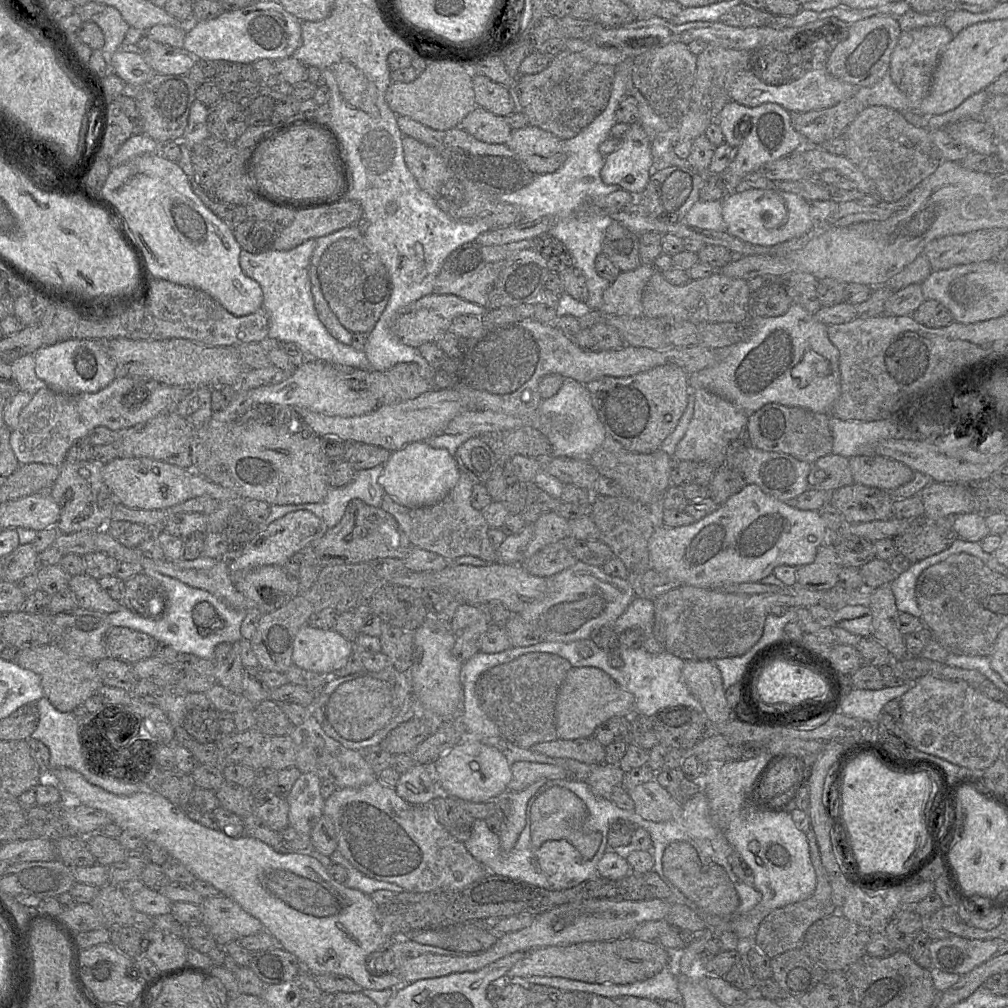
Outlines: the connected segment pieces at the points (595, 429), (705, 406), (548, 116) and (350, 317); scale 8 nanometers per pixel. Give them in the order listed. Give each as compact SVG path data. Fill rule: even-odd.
M565 379L556 394L542 399L539 412L542 415L540 432L548 438L552 446L551 455L553 457L589 460L606 437L604 426L593 407L591 393L586 384L573 379Z
M692 389L694 396L694 413L683 438L677 444L674 461L689 460L722 465L726 458L727 446L740 439L745 433L748 415L730 401L705 389Z
M561 51L542 71L517 77L516 90L522 112L530 125L550 132L561 140L572 138L606 108L615 72L613 65L593 62L573 51Z
M339 239L322 255L318 277L324 298L346 329L368 333L374 328L392 291L389 273L376 254L353 239Z

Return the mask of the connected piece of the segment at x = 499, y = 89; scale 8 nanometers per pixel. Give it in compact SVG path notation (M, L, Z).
M473 74L472 82L477 106L503 117L514 113L514 102L507 87L483 74Z

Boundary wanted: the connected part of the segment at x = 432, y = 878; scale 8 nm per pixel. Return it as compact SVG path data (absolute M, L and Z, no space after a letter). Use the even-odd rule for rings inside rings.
M379 779L357 788L337 788L323 804L323 815L331 819L339 852L364 875L396 884L404 891L446 892L461 890L481 879L489 871L467 851L464 843L456 840L438 822L429 804L412 804L400 798L395 788Z

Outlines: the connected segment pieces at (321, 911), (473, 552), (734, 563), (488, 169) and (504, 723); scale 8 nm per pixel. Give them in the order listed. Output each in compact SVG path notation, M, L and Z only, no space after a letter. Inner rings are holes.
M69 768L52 769L48 774L48 779L45 780L53 781L60 789L65 790L71 796L71 799L74 800L75 802L105 812L112 819L112 823L119 826L122 830L129 830L136 832L140 836L142 836L144 840L154 842L157 845L164 848L169 853L171 858L178 860L186 868L188 868L189 871L193 873L193 875L196 877L196 879L200 879L212 884L220 891L221 895L224 895L234 900L246 912L248 912L250 915L258 919L263 924L264 929L268 931L272 935L272 937L276 940L278 945L280 945L285 950L295 955L302 964L303 969L306 972L310 973L312 976L319 976L326 974L343 975L351 978L355 983L357 983L364 989L370 989L370 990L385 990L389 988L396 989L402 984L402 980L399 978L398 975L394 974L393 972L383 975L376 975L368 968L367 965L368 960L372 955L385 950L387 945L394 940L390 939L382 931L380 925L378 924L376 920L377 905L375 904L375 902L370 898L369 895L359 890L348 888L344 884L335 881L329 875L328 870L317 859L312 857L309 853L296 853L296 852L280 853L274 850L271 846L267 845L266 843L248 835L244 835L241 837L229 837L219 829L207 829L200 823L194 822L191 819L189 819L184 813L183 810L184 807L179 807L177 805L172 804L168 799L166 799L162 795L154 791L145 790L129 796L116 795L96 785L89 783L82 774Z
M460 472L459 480L440 502L421 507L406 507L384 494L380 507L398 522L414 548L436 553L449 561L462 556L474 556L488 563L499 561L497 549L488 538L490 528L481 511L472 507L470 498L473 483Z
M746 484L746 486L741 491L729 497L722 505L719 505L717 510L700 520L694 521L692 524L678 527L667 527L663 525L659 528L655 528L648 542L648 551L650 557L650 567L656 571L667 575L670 579L678 581L681 585L712 589L727 587L729 585L739 583L759 582L767 578L772 573L773 569L780 565L800 567L802 565L810 564L815 560L819 547L827 542L829 537L830 532L828 531L826 523L819 511L802 510L792 507L788 503L785 503L774 496L765 493L757 485Z
M397 116L397 125L403 136L412 137L434 149L446 166L457 176L462 176L489 194L508 194L529 185L536 174L506 144L482 142L461 127L434 130L407 116Z
M535 652L520 656L482 673L475 686L479 705L485 714L497 725L501 736L521 748L558 739L556 729L556 703L559 691L571 669L570 662L559 655Z

